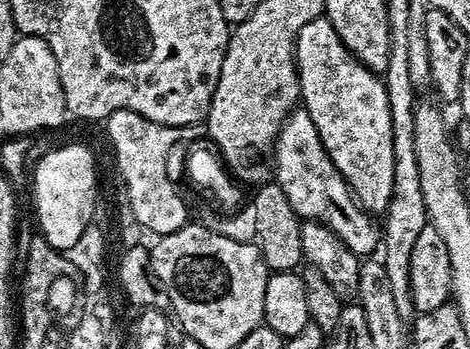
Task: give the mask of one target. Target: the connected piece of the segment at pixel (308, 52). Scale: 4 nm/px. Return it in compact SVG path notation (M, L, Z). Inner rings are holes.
M326 17L309 21L295 38L295 67L299 70L299 94L307 116L317 125L317 133L351 189L355 202L368 213L386 212L393 193L393 123L389 117L389 97L383 79L363 66L337 37Z

